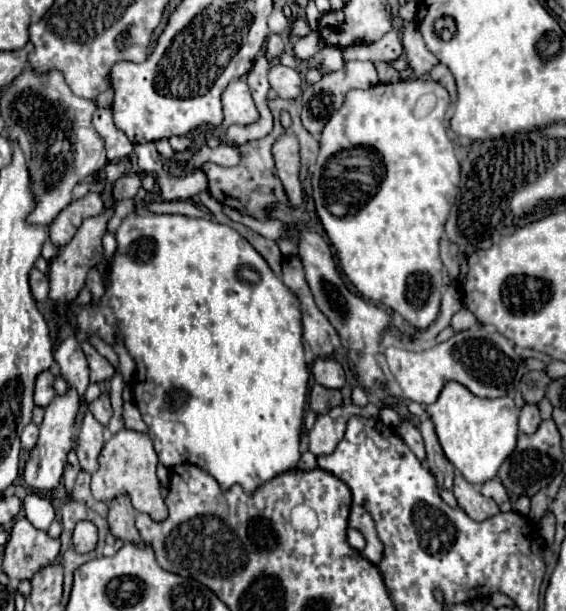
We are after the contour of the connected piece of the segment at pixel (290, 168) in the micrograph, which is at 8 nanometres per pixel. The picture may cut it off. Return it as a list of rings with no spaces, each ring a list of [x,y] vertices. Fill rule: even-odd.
[[[283,135],[275,143],[275,163],[277,163],[277,173],[283,181],[283,187],[287,191],[289,201],[297,207],[301,203],[301,181],[299,181],[299,143],[295,135]]]

